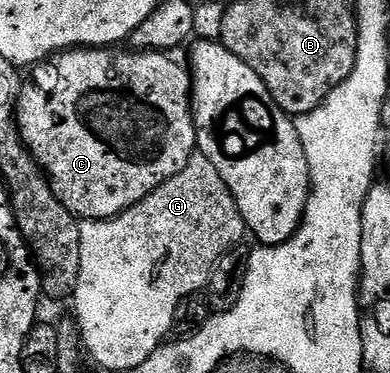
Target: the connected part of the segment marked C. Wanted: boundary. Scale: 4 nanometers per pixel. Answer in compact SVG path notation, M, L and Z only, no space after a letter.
M111 47L106 48L73 48L65 50L33 67L31 69L32 77L23 81L20 89L20 99L16 110L16 123L20 125L20 137L24 139L24 144L28 147L32 157L36 163L44 170L44 175L48 177L48 182L51 184L56 197L62 202L62 206L66 206L66 210L72 213L73 216L79 218L81 221L86 220L110 220L113 216L122 214L130 206L134 206L138 202L142 202L142 198L146 198L158 186L162 186L162 182L166 182L170 178L174 178L174 174L178 174L185 166L186 162L190 162L190 158L197 151L196 147L196 122L192 115L192 78L187 67L184 68L180 64L175 64L171 59L171 55L162 52L137 52L135 50L127 50L128 52L116 52L120 50L113 50Z

